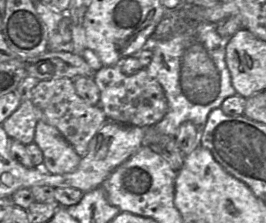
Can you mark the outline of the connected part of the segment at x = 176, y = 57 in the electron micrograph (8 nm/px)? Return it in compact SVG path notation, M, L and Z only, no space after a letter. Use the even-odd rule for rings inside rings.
M209 22L190 23L189 26L186 27L184 30L178 32L177 34L167 39L151 40L151 37L150 37L148 40L148 46L146 47L151 47L151 49L153 50L153 58L150 64L146 67L146 70L149 76L155 79L163 88L163 91L167 100L167 104L168 104L168 109L167 109L167 113L165 114L165 116L160 122L158 122L157 124L151 127L141 127L141 128L154 128L155 132L157 132L159 135L175 137L178 133L180 125L184 122L190 121L197 126L197 131L198 129L202 131L211 111L213 111L214 109L220 108L223 101L226 98L236 95L236 91L231 83L230 72L227 68L226 60L225 60L226 45L228 44L229 40L230 40L229 36L223 36L223 37L220 36L216 31L216 25L214 23L209 23Z

